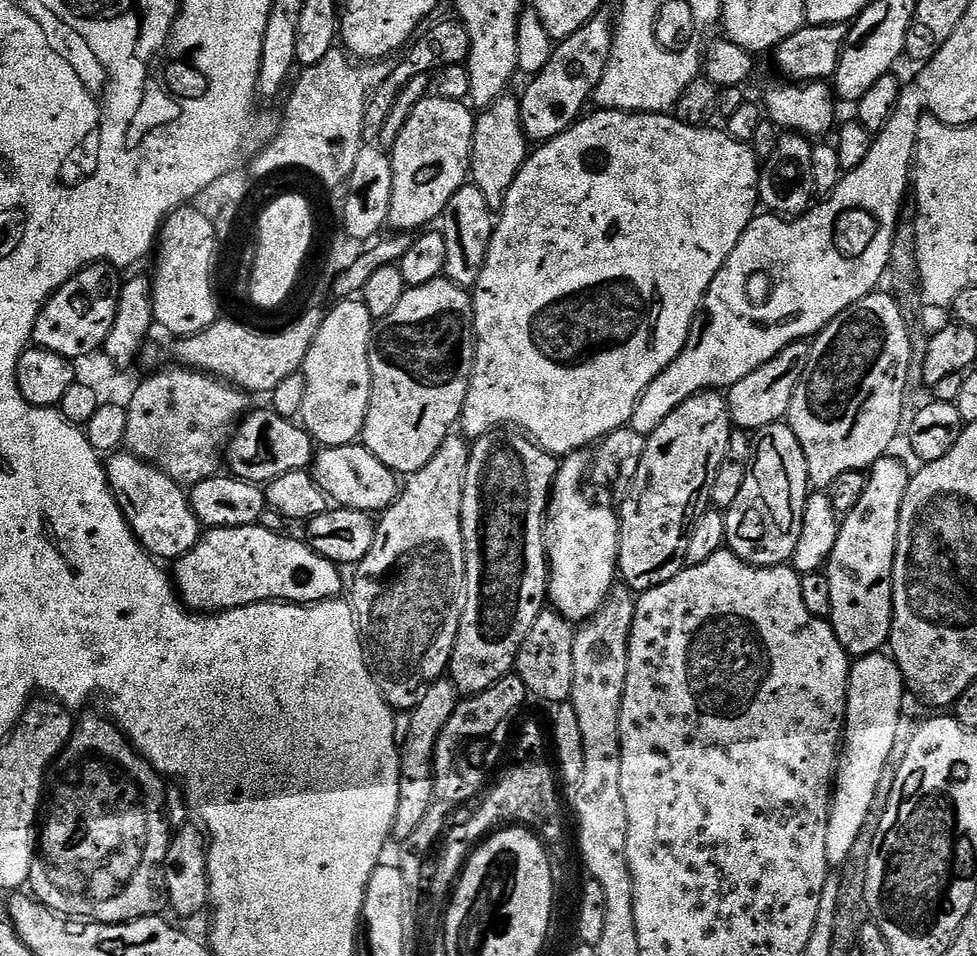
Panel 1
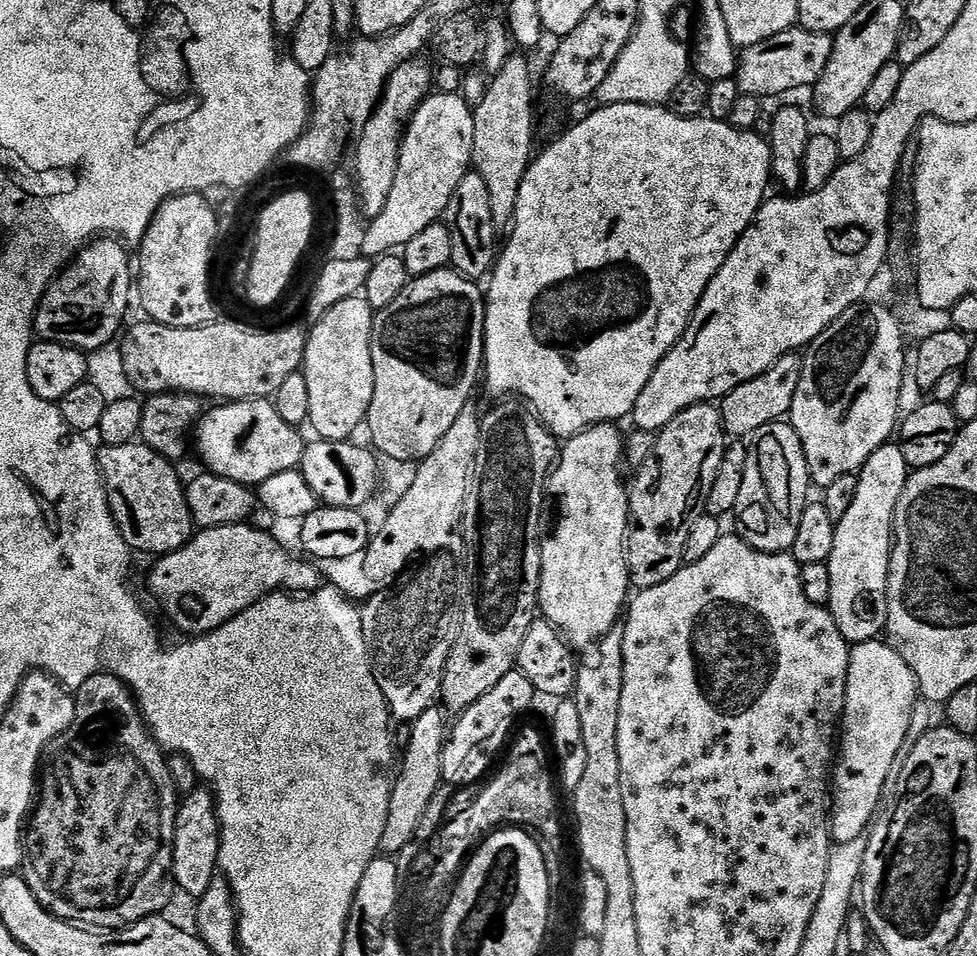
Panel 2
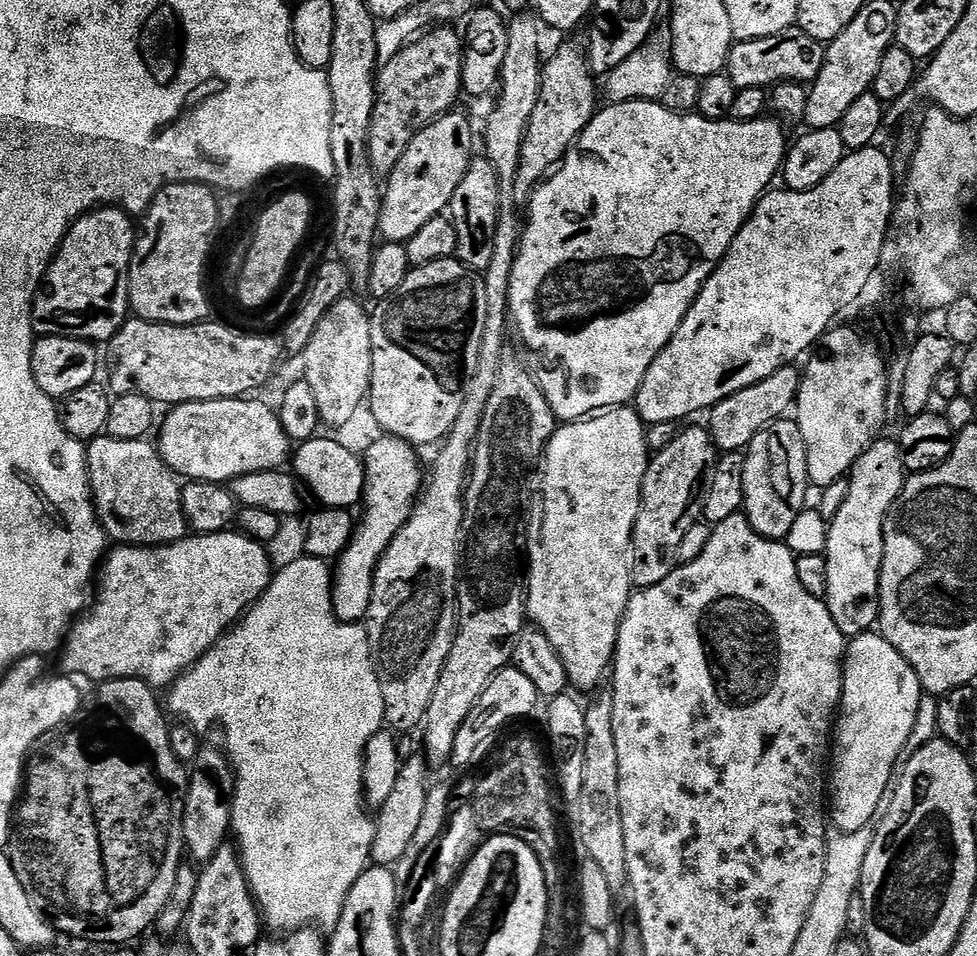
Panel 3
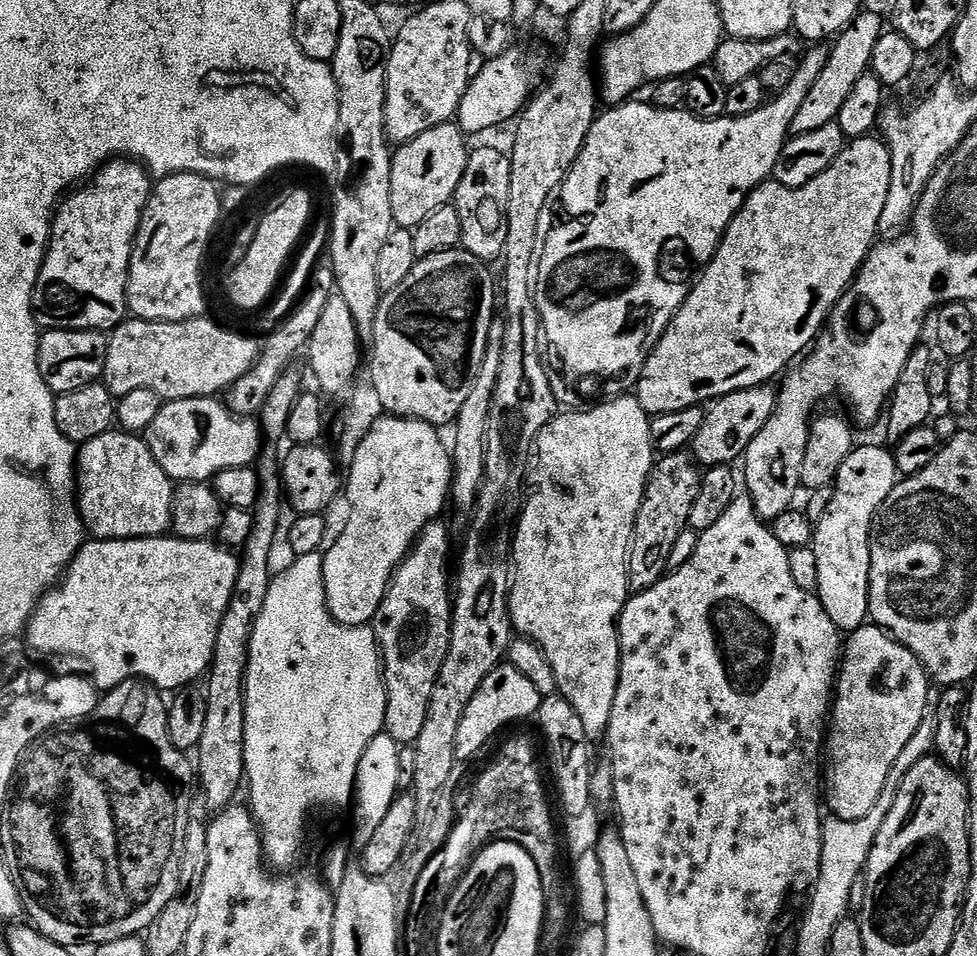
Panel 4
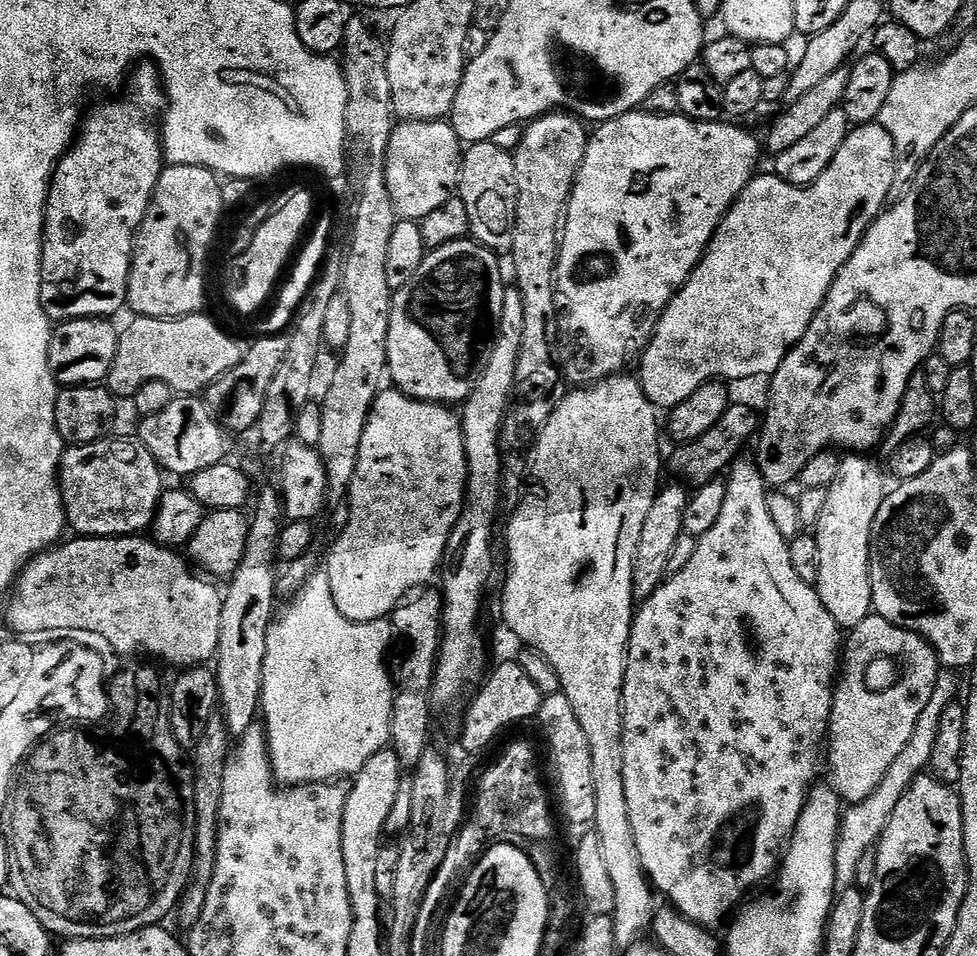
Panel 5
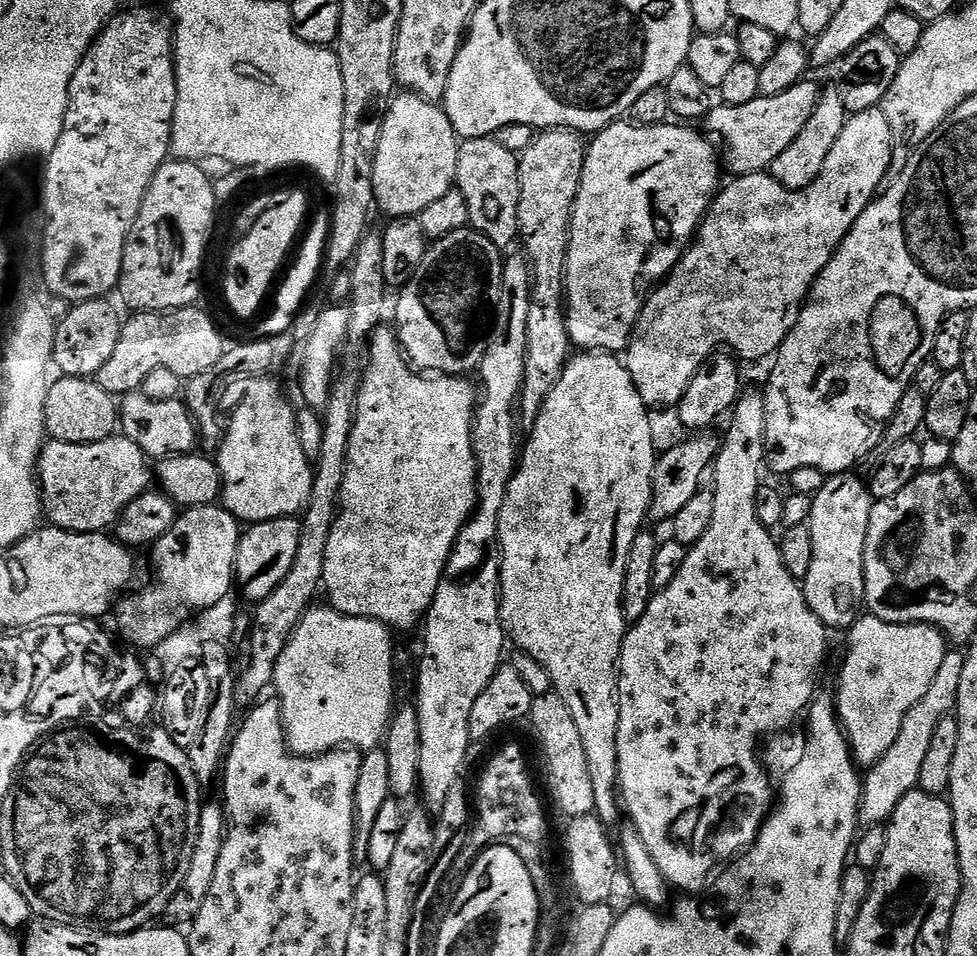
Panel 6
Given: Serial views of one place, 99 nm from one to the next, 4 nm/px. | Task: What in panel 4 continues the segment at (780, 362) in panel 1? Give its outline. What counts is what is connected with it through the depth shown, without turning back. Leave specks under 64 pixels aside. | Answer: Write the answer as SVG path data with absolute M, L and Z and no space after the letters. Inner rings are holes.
M772 386L747 388L721 396L705 411L704 421L697 436L690 445L691 455L697 464L705 469L716 468L719 464L735 465L743 457L754 438L770 422L776 409L777 389Z

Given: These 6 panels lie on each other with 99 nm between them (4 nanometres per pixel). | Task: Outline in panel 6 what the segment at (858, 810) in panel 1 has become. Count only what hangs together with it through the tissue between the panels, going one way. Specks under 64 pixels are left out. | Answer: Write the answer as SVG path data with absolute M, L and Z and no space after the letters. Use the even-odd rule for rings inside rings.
M871 614L861 615L847 636L848 653L840 668L840 694L835 696L834 704L848 737L852 759L857 765L871 766L894 746L906 714L930 690L950 644L932 624L891 624Z

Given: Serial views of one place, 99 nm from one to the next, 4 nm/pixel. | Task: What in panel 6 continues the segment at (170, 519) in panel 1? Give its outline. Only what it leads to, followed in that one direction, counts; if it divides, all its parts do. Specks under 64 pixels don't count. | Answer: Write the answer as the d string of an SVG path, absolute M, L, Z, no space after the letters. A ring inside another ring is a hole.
M113 434L102 442L71 444L49 439L40 451L38 483L47 523L67 532L100 534L111 529L136 498L149 491L149 457L129 436Z

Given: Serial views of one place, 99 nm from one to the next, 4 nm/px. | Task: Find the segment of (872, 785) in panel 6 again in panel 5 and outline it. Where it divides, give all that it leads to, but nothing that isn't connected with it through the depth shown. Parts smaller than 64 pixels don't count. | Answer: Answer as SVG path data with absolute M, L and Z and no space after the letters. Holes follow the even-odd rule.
M952 670L941 671L938 682L934 686L934 694L930 694L930 702L926 702L926 710L918 718L918 726L914 726L914 734L910 734L910 742L906 742L906 750L894 758L894 766L886 770L886 778L878 782L878 790L870 794L862 802L845 807L840 817L840 833L834 850L834 874L837 889L851 889L855 885L857 865L867 851L875 849L880 843L880 836L886 830L898 802L902 802L902 794L928 768L930 753L934 750L934 737L938 734L938 722L942 718L942 710L957 699L956 691L960 684L956 681L957 673Z

